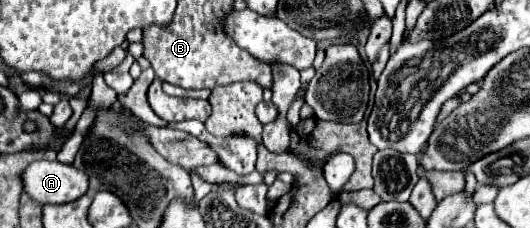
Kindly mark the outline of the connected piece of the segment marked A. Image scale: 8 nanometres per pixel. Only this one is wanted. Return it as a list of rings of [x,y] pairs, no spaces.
[[[58,160],[32,162],[22,174],[24,192],[40,204],[64,204],[80,198],[88,190],[88,176]]]

